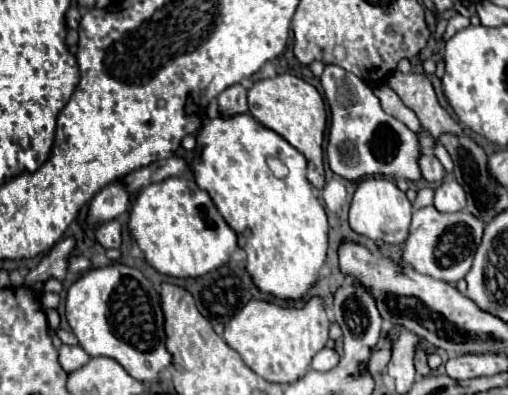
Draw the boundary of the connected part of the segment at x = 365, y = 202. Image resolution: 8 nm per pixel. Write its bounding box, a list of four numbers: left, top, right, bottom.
[349,177,413,245]

